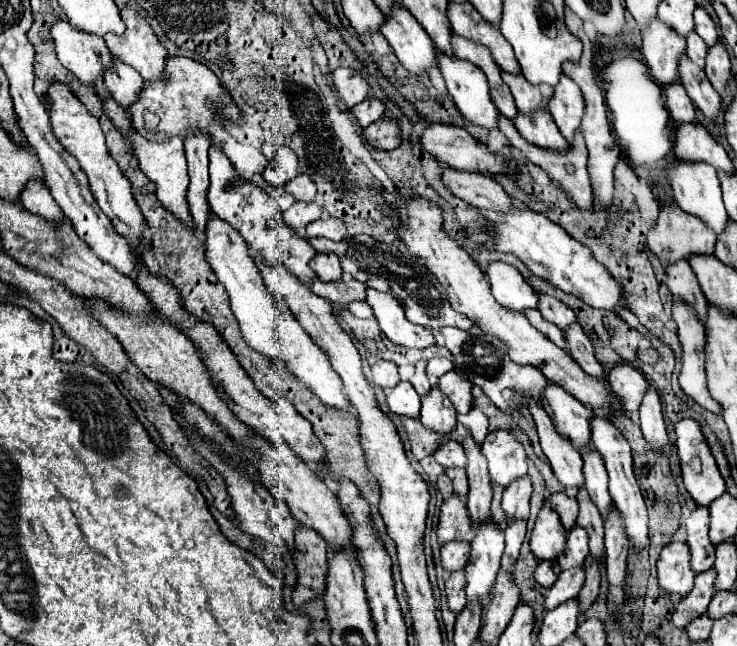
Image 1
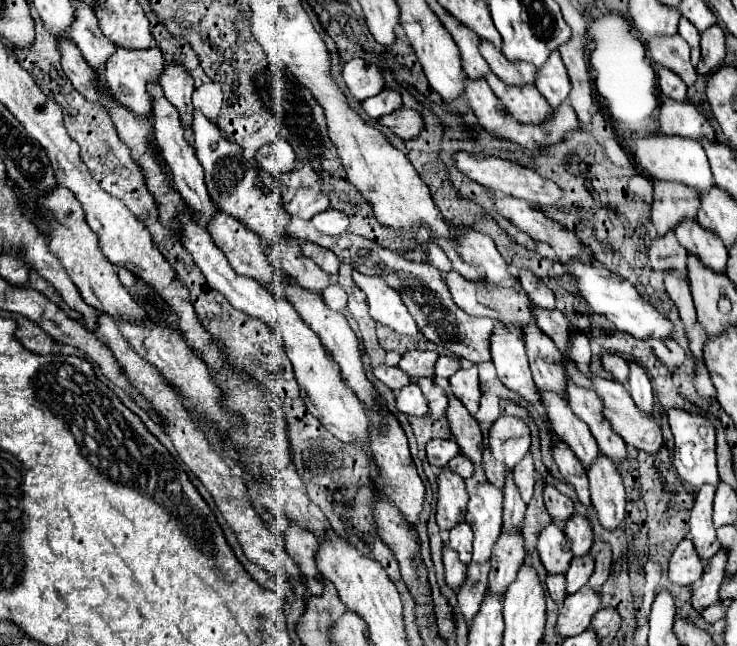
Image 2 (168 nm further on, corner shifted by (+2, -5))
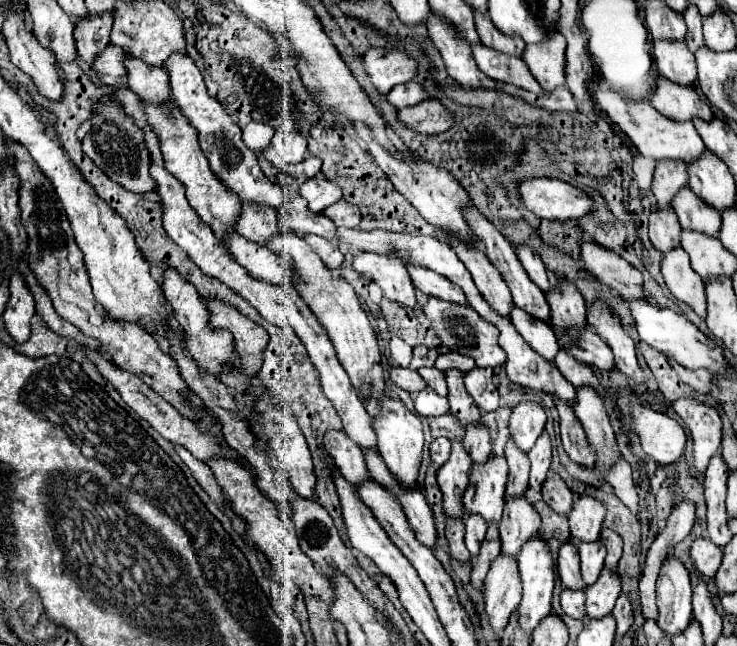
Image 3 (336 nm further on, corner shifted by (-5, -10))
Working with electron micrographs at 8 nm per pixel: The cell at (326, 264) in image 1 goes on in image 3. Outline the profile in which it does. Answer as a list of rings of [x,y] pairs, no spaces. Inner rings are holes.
[[[306,235],[304,241],[312,247],[314,253],[318,253],[318,257],[322,257],[322,263],[328,269],[340,269],[344,255],[338,249],[338,243],[326,243],[326,239],[318,239],[318,235]]]

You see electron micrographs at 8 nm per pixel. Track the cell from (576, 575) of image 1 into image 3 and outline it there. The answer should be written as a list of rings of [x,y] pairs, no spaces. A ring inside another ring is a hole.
[[[598,541],[598,543],[580,543],[578,551],[580,551],[580,559],[582,559],[584,585],[590,587],[598,579],[602,567],[604,567],[606,547],[602,545],[602,541]]]

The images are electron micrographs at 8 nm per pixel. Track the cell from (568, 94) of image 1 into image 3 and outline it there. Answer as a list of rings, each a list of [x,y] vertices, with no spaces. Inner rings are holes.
[[[554,35],[542,43],[542,47],[526,49],[526,65],[534,79],[542,85],[544,91],[554,91],[556,87],[566,85],[566,39],[562,35]]]

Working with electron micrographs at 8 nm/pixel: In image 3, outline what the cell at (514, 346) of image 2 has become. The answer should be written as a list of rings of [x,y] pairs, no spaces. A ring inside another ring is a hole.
[[[454,247],[454,251],[458,253],[458,257],[466,265],[466,269],[472,273],[472,279],[474,279],[478,291],[482,293],[486,303],[492,307],[492,311],[498,313],[500,317],[510,317],[510,311],[514,307],[510,289],[506,287],[502,275],[498,275],[498,269],[488,263],[488,257],[470,255],[470,251],[458,251],[458,247]]]

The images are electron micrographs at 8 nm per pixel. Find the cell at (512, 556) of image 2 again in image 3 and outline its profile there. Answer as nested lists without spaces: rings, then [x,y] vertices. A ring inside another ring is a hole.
[[[506,499],[504,517],[500,527],[502,539],[502,553],[516,557],[524,543],[528,543],[540,529],[540,515],[534,507],[522,499]]]

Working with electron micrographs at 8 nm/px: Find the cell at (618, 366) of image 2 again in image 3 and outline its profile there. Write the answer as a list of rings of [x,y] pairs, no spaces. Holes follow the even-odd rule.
[[[590,327],[590,331],[586,331],[586,339],[582,339],[582,347],[578,347],[578,359],[586,361],[598,369],[606,369],[606,371],[616,369],[612,349],[598,337],[594,327]]]

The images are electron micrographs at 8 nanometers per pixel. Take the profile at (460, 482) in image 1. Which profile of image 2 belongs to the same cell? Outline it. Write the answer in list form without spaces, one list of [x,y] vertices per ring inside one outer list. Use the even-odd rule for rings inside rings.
[[[457,454],[457,456],[449,462],[449,468],[455,470],[461,478],[473,476],[473,466],[471,466],[471,462],[467,462],[467,458],[463,458],[463,454]]]

